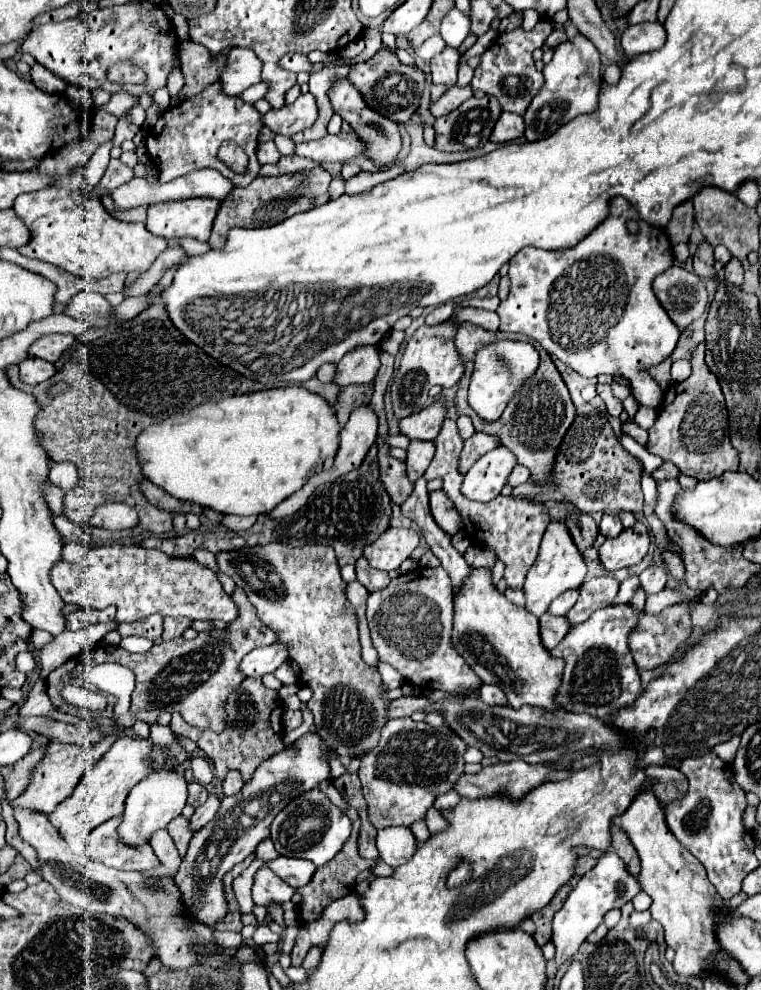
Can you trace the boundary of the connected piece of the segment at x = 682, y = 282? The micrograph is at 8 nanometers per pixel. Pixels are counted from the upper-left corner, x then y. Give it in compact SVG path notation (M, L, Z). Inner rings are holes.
M674 264L656 276L652 286L656 298L680 330L686 330L702 318L708 308L708 290L702 284L702 278L682 266Z

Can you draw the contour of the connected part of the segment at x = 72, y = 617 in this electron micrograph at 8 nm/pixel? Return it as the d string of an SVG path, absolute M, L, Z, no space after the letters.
M108 608L108 610L76 610L76 612L66 616L66 630L74 632L74 630L86 628L94 622L106 622L106 620L112 620L112 618L114 618L112 608Z

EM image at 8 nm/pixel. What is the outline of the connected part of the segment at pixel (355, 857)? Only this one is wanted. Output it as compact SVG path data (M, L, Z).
M350 806L350 808L345 811L345 814L352 820L352 834L350 834L350 838L344 842L342 850L332 858L332 862L328 862L326 866L320 866L320 868L314 872L310 884L306 884L306 886L302 886L302 888L296 888L296 892L302 896L302 900L300 900L300 904L298 904L298 916L300 916L300 922L302 922L302 924L312 922L312 920L318 920L320 914L324 912L324 908L328 906L328 902L334 902L334 900L342 898L344 894L350 894L350 892L354 890L354 886L356 886L358 874L364 872L366 868L372 868L372 866L376 864L376 862L368 862L368 860L360 858L360 854L358 854L357 840L358 830L360 830L360 816L358 816L358 812Z

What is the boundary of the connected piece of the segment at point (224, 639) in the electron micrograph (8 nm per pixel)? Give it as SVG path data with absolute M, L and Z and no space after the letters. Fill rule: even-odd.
M234 590L234 602L238 606L238 618L224 630L214 632L200 632L194 640L174 638L168 642L162 642L160 646L154 644L148 652L142 654L130 654L118 646L98 646L90 652L88 658L82 658L80 664L100 664L100 662L118 662L128 666L136 674L136 688L132 692L132 704L128 714L118 716L120 726L132 726L136 720L154 722L156 716L162 710L168 712L180 712L182 718L196 728L208 728L214 732L224 730L226 726L226 714L224 714L224 702L226 696L244 680L244 674L240 672L242 658L258 648L266 646L278 640L278 632L264 626L260 622L256 608L252 602L248 602L248 596L244 590Z

